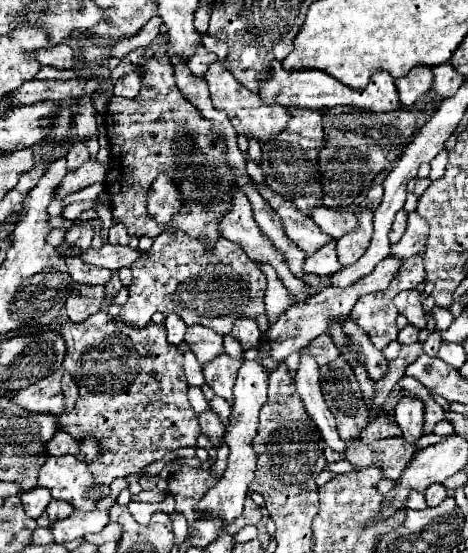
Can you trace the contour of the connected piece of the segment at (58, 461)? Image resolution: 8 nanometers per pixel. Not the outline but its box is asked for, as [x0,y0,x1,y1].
[38,456,102,510]

